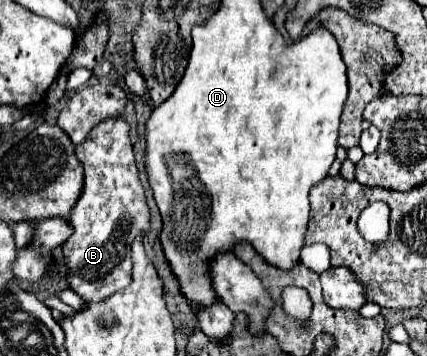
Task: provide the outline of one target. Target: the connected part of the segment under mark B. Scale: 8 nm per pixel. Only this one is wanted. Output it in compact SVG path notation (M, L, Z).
M122 118L100 122L88 142L76 146L76 156L84 166L84 192L72 208L70 222L74 234L64 242L64 256L70 268L70 288L88 302L104 302L130 284L132 260L130 244L136 234L148 230L150 210L138 178L128 124Z

